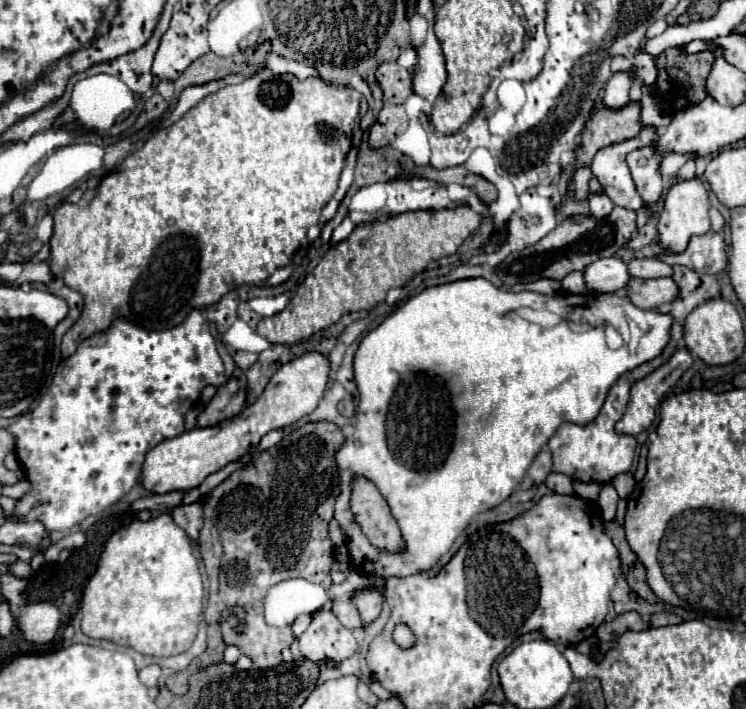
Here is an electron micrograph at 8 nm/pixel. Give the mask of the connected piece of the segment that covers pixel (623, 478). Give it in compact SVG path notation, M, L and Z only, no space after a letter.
M622 473L622 475L616 475L610 483L612 483L612 487L616 487L618 495L624 499L624 497L630 495L630 491L634 489L636 481L634 481L634 477L630 473Z

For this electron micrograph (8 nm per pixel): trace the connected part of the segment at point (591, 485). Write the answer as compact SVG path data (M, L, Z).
M574 481L574 493L582 499L588 499L588 501L596 501L598 499L598 493L600 493L600 483L596 481L588 481L588 483L582 483L582 481Z

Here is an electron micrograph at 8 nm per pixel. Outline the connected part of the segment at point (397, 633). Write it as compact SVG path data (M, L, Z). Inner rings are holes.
M396 627L394 629L394 641L400 645L400 647L408 647L408 645L412 645L412 641L414 641L414 637L412 637L412 631L408 629L408 627Z

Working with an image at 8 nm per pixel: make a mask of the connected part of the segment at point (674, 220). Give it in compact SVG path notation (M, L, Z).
M688 179L688 181L678 181L670 187L664 199L664 209L658 219L658 245L662 249L668 249L670 253L682 253L688 247L688 241L692 235L704 235L710 231L710 217L708 217L710 201L708 201L708 191L700 179Z

